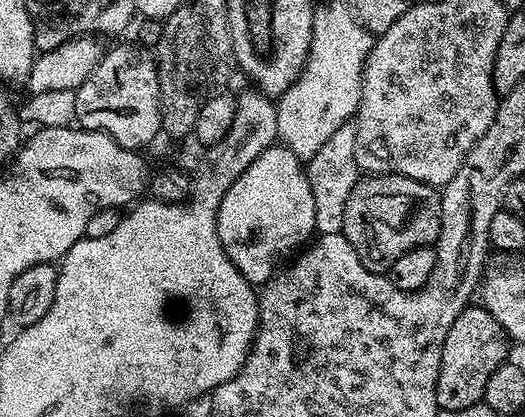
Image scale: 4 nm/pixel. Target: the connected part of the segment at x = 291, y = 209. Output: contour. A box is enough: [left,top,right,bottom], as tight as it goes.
[218,144,316,284]

